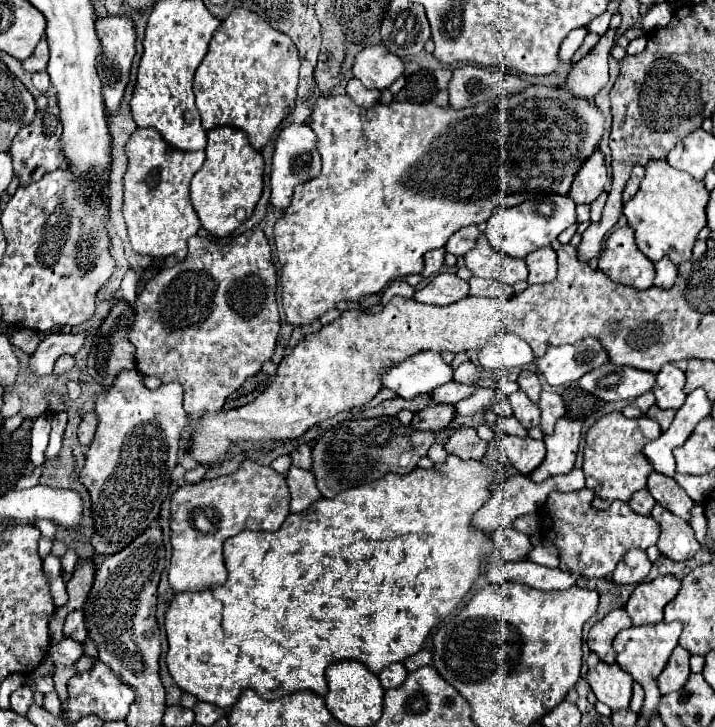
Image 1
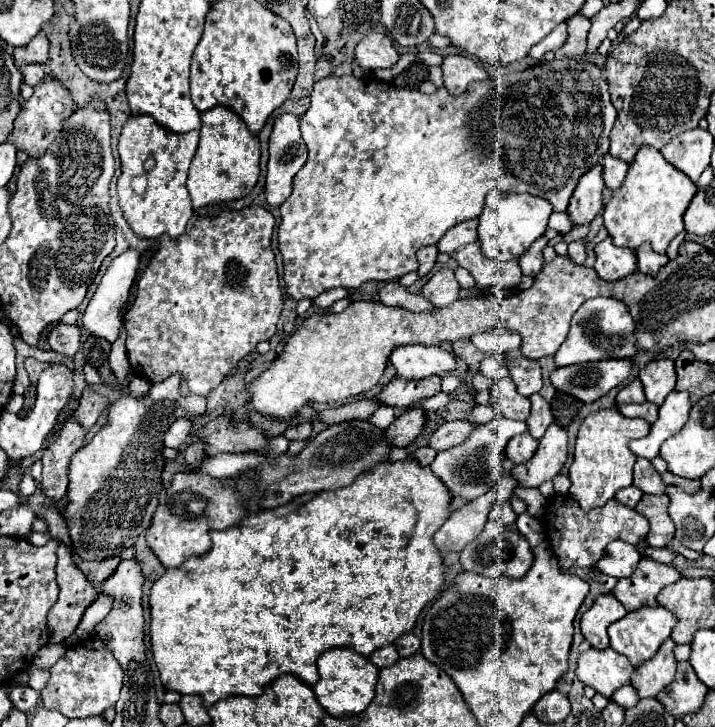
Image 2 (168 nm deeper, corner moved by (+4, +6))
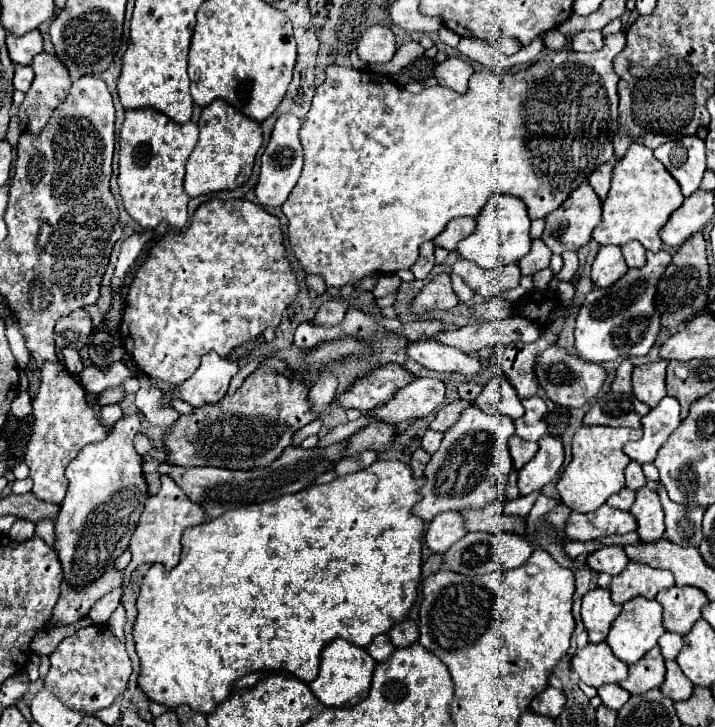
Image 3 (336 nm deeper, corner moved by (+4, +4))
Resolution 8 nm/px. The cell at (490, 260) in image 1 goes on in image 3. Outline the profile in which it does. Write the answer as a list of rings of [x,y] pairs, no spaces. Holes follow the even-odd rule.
[[[457,259],[457,263],[451,269],[453,269],[453,273],[457,273],[465,281],[465,285],[469,285],[473,289],[473,293],[477,293],[485,299],[501,297],[505,291],[517,287],[519,279],[521,279],[519,267],[515,263],[487,271],[467,259],[465,261]]]

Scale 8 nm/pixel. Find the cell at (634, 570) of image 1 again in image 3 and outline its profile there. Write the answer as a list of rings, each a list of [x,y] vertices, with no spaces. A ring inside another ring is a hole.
[[[619,545],[603,547],[603,549],[587,555],[587,565],[597,573],[607,573],[607,575],[619,575],[627,567],[627,561],[629,559],[627,559],[623,547],[619,547]]]

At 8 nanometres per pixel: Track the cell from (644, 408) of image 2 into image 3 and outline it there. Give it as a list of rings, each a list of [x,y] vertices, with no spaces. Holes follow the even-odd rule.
[[[601,391],[593,401],[591,409],[583,417],[583,425],[609,425],[609,427],[641,427],[641,417],[647,415],[649,407],[635,399],[633,393]]]

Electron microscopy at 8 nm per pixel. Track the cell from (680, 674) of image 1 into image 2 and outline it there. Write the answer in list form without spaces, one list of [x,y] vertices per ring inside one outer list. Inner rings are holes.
[[[667,639],[651,661],[635,669],[635,677],[631,679],[631,685],[635,685],[635,689],[639,691],[639,697],[655,697],[675,679],[677,659],[673,655],[673,649],[675,649],[675,641]]]

